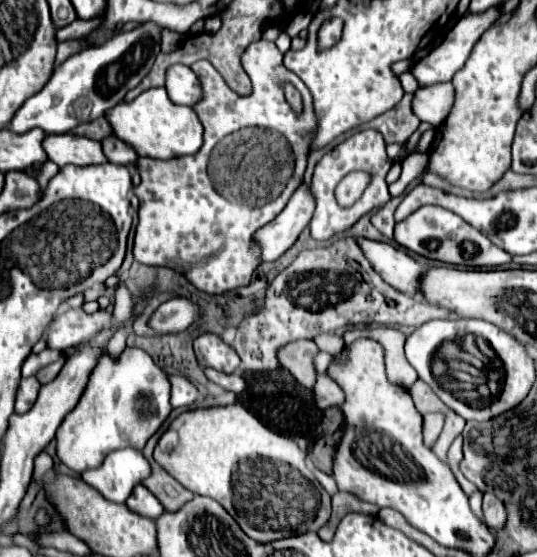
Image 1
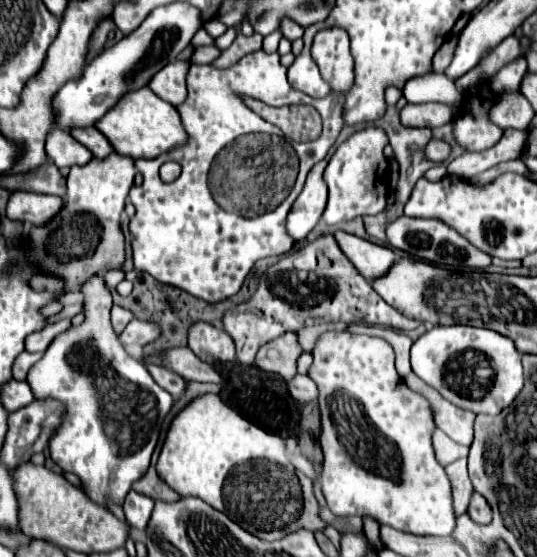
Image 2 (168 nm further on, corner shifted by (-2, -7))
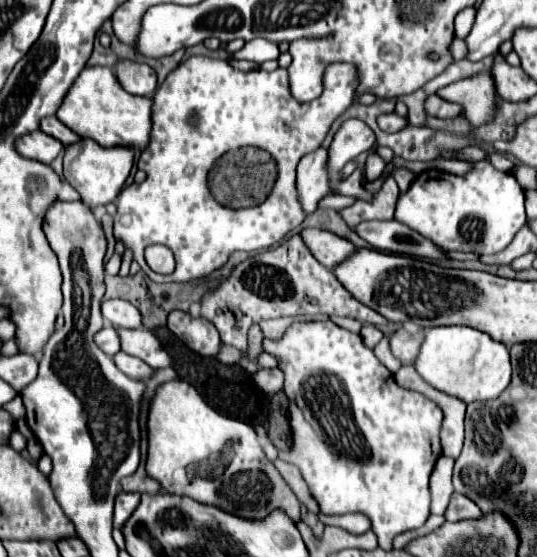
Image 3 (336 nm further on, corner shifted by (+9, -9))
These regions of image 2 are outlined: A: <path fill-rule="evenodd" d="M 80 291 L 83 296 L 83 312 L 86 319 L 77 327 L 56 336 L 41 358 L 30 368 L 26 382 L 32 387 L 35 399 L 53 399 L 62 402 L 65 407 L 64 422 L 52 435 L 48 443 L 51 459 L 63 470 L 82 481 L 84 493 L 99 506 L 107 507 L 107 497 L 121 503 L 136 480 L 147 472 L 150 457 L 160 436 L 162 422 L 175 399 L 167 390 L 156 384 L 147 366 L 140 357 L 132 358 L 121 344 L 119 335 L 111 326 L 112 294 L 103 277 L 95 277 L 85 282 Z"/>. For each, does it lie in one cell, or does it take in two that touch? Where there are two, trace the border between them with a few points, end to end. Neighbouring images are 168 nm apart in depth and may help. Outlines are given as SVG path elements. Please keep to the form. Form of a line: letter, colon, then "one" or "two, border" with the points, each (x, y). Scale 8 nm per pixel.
A: one

